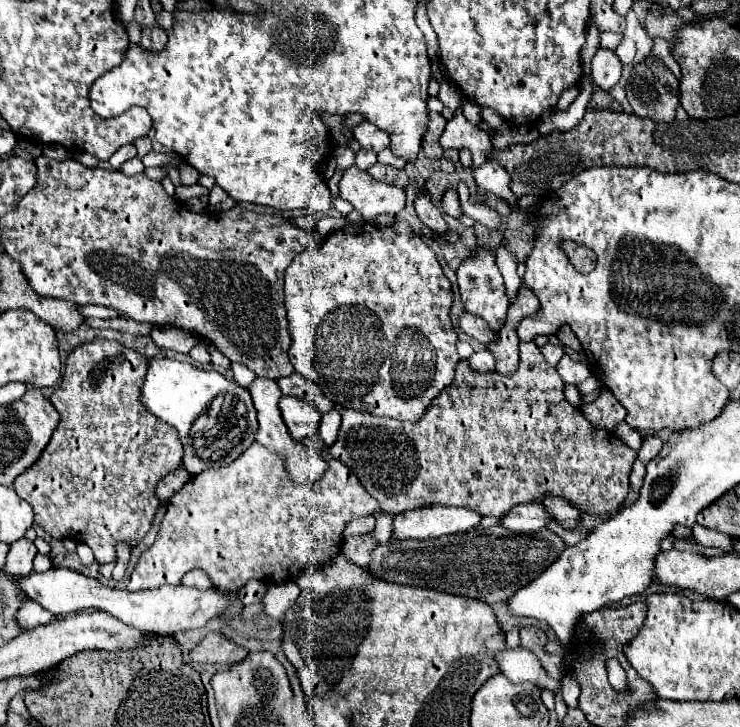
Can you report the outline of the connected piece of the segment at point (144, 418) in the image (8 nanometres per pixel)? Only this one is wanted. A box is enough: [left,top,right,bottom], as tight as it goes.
[14,339,182,563]

